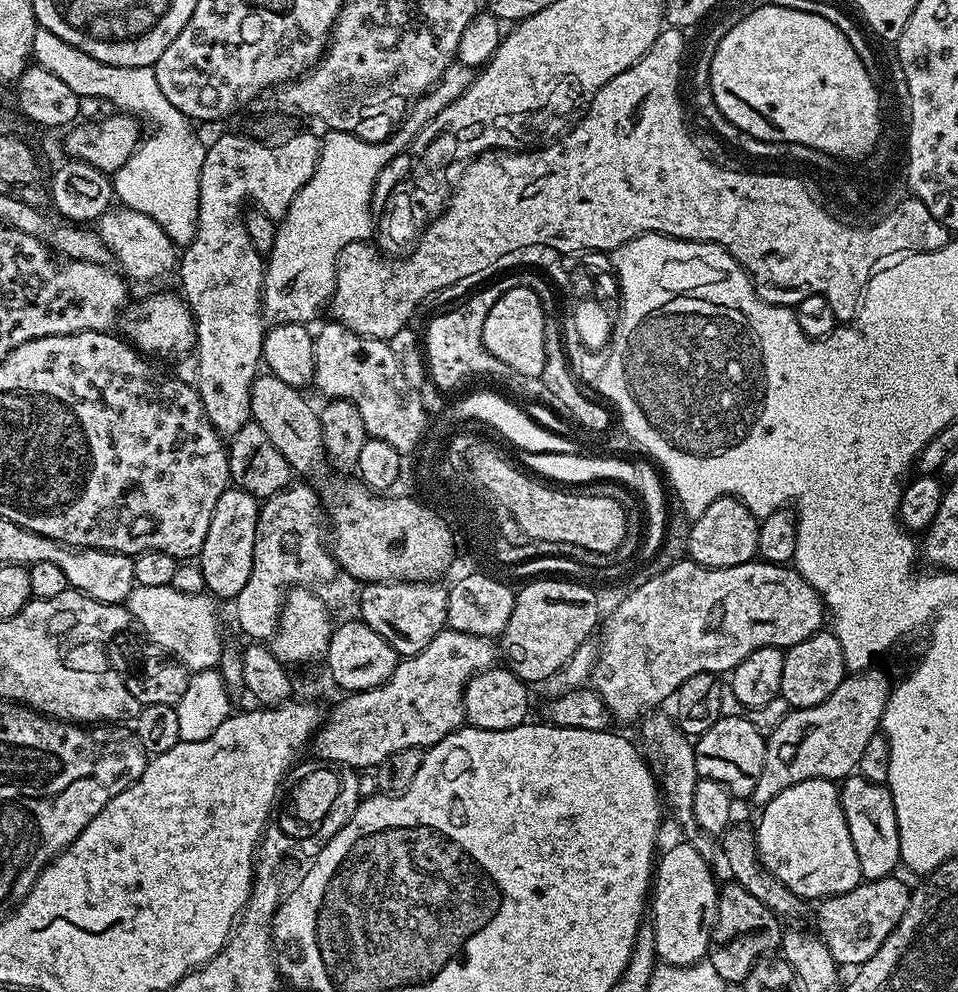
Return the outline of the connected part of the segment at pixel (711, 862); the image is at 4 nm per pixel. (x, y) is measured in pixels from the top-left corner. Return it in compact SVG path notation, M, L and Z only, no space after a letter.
M656 710L643 717L639 725L640 732L644 735L644 740L649 748L654 752L668 752L668 781L663 781L662 794L666 799L666 804L672 807L672 812L676 815L678 823L684 827L687 843L702 854L702 858L708 860L708 865L712 867L712 874L717 881L728 882L732 880L730 874L730 862L726 860L723 847L713 837L710 837L701 830L698 822L694 818L694 788L700 781L700 775L696 769L696 750L693 741L680 729L671 715L663 716L663 711Z

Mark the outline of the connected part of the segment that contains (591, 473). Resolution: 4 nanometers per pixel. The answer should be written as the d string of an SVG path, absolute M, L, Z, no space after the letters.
M521 453L521 465L541 479L557 485L574 483L590 483L596 480L610 480L617 482L632 491L638 498L643 515L643 541L638 549L637 559L646 564L656 556L657 550L664 541L665 526L667 524L667 495L666 488L653 463L642 460L624 460L622 458L602 458L600 456L584 456L583 453Z

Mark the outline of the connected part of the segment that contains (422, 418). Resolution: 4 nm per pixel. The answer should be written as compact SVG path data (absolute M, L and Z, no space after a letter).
M327 322L314 336L314 388L324 398L349 400L362 414L369 437L390 442L402 454L415 453L421 447L430 424L420 392L408 381L393 346L387 340L375 340L350 330L344 324Z

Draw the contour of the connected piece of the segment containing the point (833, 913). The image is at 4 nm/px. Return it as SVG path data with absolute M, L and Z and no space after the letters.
M893 874L877 880L864 880L854 890L843 892L837 896L825 896L819 901L820 928L824 931L823 943L836 959L837 965L852 964L859 966L866 963L890 938L894 926L902 922L902 914L906 914L906 906L910 895L899 875Z

